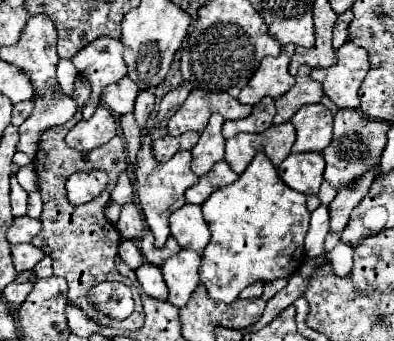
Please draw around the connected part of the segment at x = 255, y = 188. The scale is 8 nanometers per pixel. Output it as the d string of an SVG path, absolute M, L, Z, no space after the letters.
M257 152L249 168L239 176L237 182L215 190L207 202L203 204L203 218L211 230L211 242L203 250L201 260L201 282L207 288L209 298L231 304L237 300L239 292L249 284L261 280L271 282L277 278L289 278L301 260L305 260L303 240L309 228L309 210L305 206L305 194L289 188L277 174L277 168L265 156L265 152Z

